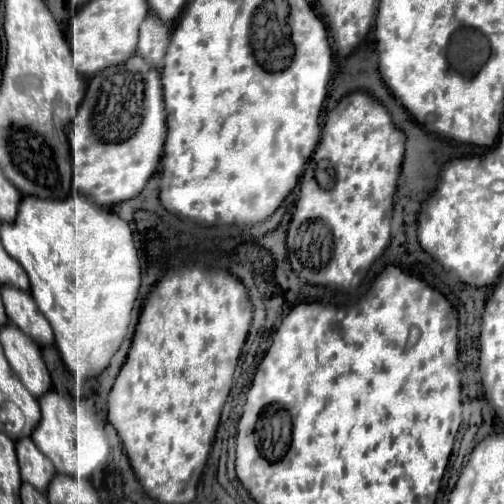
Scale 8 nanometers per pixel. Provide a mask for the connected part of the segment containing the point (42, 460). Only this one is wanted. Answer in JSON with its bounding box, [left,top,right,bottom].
[16,438,56,492]

